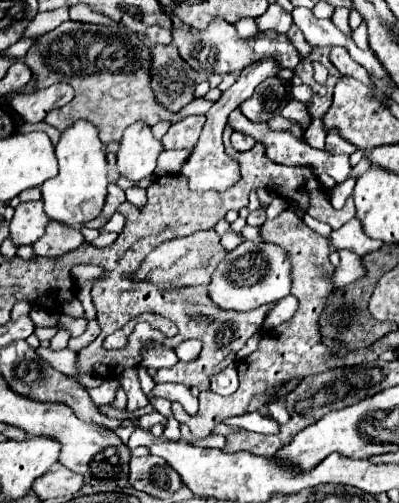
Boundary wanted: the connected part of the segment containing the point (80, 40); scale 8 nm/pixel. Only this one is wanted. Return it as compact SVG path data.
M68 20L56 30L50 30L40 36L36 44L28 50L24 62L34 74L38 74L38 88L46 88L56 82L66 82L76 90L74 100L58 108L58 114L56 110L50 112L46 116L46 122L58 130L64 130L78 118L90 120L94 126L98 126L104 144L120 142L122 132L136 120L142 120L150 126L160 120L178 122L190 114L206 114L213 105L213 102L208 100L194 99L180 112L168 112L162 104L158 104L152 96L150 86L152 48L142 42L142 36L138 32L130 32L120 26Z

